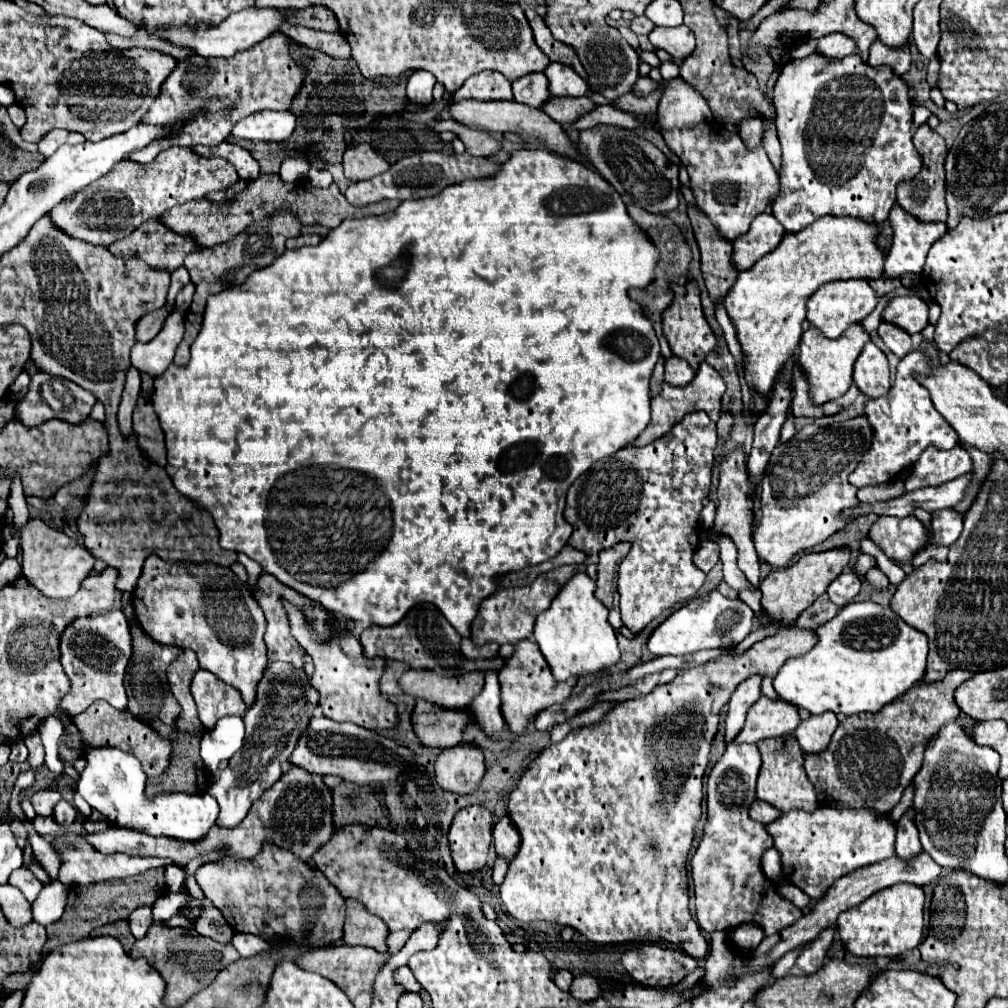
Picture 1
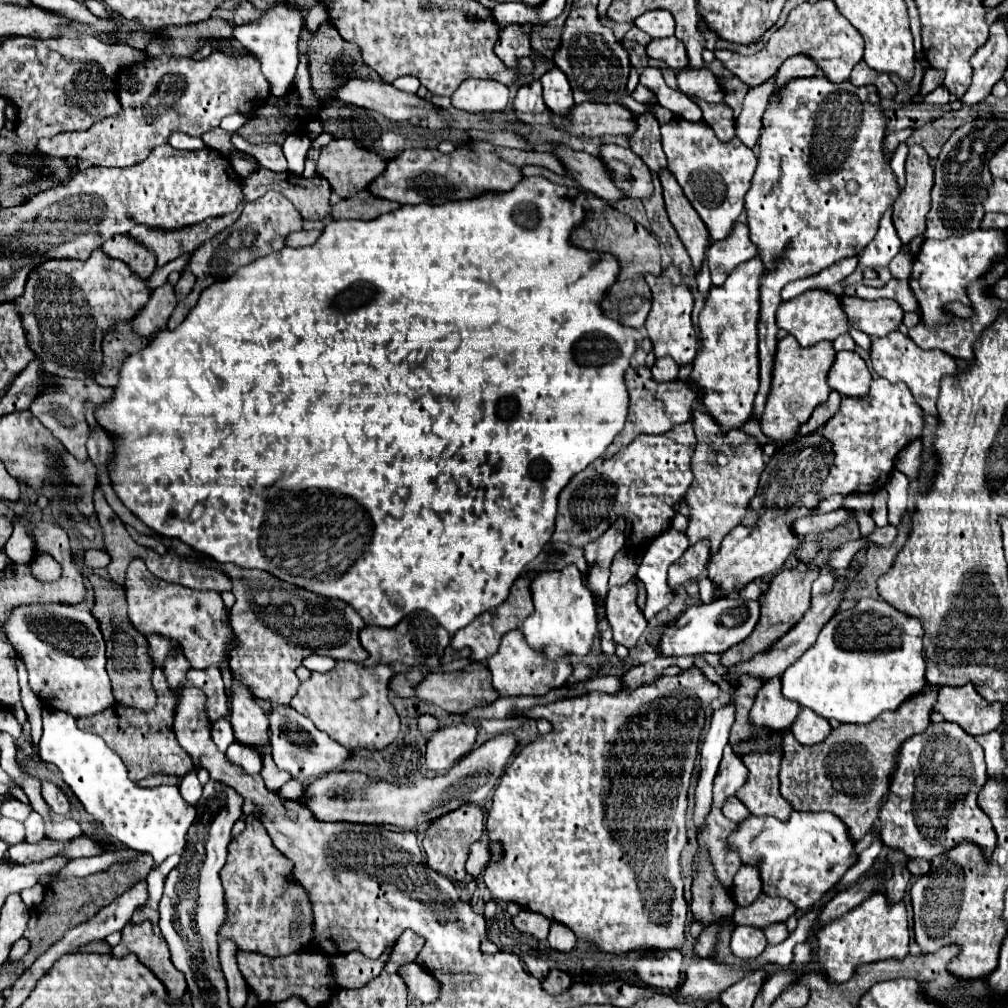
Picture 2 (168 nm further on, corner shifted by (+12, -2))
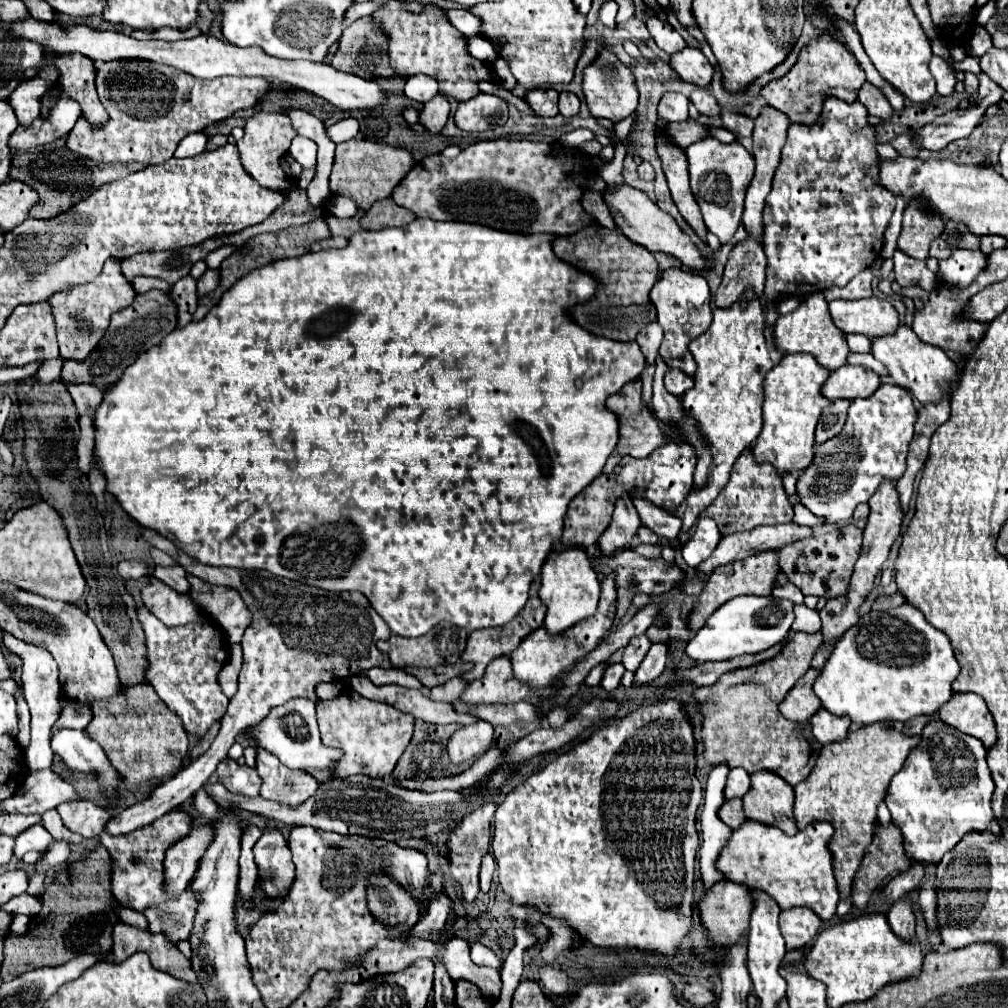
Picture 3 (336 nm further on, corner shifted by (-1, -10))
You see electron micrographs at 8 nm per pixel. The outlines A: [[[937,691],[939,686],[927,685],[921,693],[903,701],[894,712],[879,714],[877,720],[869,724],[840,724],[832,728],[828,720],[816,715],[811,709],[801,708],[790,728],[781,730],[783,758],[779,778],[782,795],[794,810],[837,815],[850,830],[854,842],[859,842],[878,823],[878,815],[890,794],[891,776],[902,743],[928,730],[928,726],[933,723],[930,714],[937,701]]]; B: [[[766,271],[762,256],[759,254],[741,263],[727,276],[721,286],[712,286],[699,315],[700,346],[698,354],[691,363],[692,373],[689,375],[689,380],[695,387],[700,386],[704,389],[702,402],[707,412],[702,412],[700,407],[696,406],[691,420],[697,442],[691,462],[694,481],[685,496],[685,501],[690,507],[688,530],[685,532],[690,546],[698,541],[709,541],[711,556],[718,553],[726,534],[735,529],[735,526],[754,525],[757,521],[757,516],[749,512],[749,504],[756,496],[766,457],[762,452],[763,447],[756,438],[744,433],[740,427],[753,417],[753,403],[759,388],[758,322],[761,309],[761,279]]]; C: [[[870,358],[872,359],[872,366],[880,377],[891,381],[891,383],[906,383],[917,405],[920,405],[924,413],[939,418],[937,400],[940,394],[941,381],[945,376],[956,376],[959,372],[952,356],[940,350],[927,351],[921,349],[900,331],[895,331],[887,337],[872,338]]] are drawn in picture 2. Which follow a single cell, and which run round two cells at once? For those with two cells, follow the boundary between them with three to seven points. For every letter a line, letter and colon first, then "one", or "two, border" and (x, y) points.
A: two, border (789, 728), (793, 736), (799, 742), (806, 745), (821, 741), (832, 728)
B: two, border (706, 412), (723, 429), (739, 428)
C: one

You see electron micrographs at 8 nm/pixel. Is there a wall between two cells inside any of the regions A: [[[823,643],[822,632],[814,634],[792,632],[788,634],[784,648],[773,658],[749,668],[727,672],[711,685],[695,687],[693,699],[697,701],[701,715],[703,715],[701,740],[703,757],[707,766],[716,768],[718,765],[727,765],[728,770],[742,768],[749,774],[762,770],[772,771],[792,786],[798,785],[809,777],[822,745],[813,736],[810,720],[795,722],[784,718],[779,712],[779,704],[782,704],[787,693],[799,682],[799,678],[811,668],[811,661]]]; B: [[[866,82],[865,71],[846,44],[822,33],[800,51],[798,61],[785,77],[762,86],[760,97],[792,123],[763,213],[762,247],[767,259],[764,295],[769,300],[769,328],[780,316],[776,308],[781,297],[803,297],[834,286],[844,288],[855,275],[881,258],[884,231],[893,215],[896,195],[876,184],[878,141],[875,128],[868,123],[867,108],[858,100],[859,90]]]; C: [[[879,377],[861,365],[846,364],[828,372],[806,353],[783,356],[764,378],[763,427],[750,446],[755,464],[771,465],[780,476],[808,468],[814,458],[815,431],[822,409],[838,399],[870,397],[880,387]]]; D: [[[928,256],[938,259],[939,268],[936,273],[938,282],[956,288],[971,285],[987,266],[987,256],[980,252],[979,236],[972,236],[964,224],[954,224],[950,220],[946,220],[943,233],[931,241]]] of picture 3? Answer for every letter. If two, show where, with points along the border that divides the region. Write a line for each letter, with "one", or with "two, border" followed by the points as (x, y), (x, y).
A: one
B: two, border (857, 100), (848, 103), (829, 96), (814, 123), (792, 124)
C: two, border (830, 372), (820, 386), (820, 391), (831, 401)
D: two, border (979, 250), (958, 247), (947, 258), (938, 261)

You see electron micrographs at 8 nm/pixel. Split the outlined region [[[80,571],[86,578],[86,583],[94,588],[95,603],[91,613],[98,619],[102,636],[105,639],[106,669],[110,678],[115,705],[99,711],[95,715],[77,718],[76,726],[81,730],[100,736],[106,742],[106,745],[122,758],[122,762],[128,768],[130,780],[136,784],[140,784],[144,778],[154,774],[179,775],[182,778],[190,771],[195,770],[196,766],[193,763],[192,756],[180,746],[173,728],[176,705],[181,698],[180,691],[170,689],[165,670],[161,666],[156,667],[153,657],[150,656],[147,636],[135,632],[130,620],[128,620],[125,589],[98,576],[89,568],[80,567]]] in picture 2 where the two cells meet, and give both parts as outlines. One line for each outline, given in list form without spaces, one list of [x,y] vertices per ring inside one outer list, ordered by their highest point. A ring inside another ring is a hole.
[[[80,567],[80,571],[86,583],[94,588],[94,614],[100,623],[102,636],[106,643],[106,669],[111,682],[111,688],[115,703],[127,705],[130,708],[149,712],[156,706],[158,696],[152,686],[154,659],[150,656],[150,647],[147,636],[135,632],[135,629],[127,618],[127,598],[125,589],[111,583],[89,568]]]
[[[161,666],[153,670],[152,686],[158,699],[156,706],[149,712],[115,703],[95,715],[76,720],[78,728],[100,736],[122,758],[128,768],[130,780],[136,784],[154,774],[179,775],[182,778],[196,769],[192,756],[180,746],[173,728],[176,705],[181,698],[180,691],[170,689],[165,670]]]

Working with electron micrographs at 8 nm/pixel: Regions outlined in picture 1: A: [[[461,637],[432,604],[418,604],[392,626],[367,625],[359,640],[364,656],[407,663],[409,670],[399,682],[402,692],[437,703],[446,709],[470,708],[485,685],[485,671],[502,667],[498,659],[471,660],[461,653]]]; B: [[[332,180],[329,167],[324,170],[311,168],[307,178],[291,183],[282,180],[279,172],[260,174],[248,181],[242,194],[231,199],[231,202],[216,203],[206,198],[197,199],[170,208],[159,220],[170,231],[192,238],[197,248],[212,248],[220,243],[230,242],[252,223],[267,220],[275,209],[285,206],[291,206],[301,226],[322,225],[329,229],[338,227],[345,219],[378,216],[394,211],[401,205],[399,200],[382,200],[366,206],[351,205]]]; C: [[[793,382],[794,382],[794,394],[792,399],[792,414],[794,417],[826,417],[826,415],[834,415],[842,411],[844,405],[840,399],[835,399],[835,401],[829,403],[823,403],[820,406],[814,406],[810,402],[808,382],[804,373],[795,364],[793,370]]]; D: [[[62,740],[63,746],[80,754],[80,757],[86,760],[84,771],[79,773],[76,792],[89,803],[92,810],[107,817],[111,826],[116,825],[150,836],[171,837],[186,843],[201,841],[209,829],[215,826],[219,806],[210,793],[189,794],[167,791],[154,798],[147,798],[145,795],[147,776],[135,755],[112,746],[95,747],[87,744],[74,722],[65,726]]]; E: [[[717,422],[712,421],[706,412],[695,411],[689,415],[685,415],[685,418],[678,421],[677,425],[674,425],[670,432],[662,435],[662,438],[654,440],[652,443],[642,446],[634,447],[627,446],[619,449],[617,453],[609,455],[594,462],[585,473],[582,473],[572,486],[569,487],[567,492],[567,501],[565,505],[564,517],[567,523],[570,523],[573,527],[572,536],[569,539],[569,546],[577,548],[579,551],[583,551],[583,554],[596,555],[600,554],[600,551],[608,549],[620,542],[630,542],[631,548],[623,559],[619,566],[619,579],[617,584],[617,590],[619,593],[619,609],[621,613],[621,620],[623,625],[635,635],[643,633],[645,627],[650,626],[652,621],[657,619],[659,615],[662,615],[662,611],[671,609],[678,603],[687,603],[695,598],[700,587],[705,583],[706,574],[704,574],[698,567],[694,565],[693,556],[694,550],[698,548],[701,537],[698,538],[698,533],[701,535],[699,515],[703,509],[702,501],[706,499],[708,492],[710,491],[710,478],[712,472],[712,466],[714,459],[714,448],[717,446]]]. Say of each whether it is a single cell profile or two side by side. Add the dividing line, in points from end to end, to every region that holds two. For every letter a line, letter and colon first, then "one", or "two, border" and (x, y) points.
A: two, border (409, 668), (430, 670), (442, 676), (458, 675), (473, 670), (484, 672)
B: two, border (306, 179), (316, 187), (326, 187), (333, 182)
C: one
D: one
E: one

